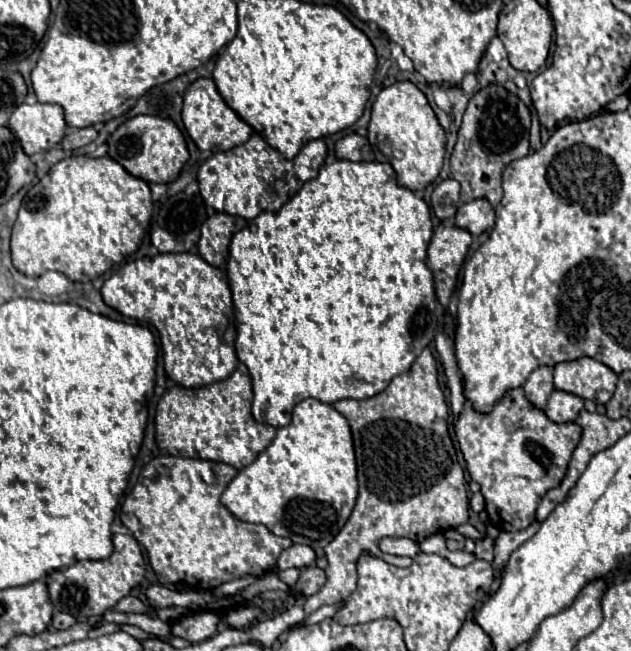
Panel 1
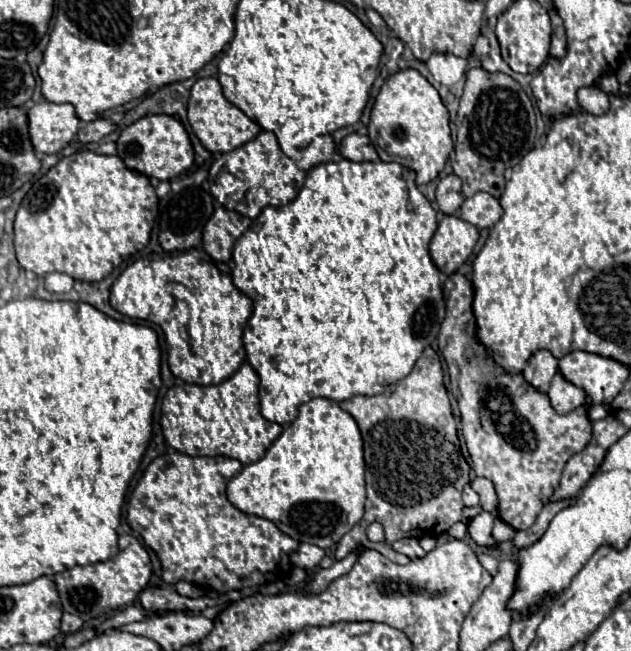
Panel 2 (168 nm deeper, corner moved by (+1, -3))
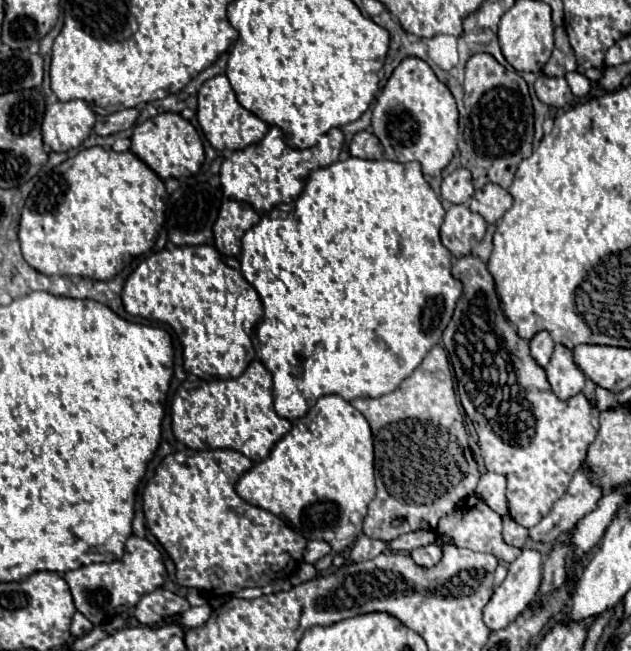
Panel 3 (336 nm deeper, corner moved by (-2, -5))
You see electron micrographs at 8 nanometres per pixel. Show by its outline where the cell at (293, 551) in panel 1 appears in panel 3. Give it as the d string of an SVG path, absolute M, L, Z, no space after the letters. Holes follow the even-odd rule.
M310 541L308 547L304 549L304 561L306 563L316 563L326 553L330 553L330 545L326 541Z

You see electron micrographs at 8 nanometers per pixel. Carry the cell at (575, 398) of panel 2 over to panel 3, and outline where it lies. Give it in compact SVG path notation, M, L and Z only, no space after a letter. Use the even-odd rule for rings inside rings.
M556 345L554 355L546 367L546 375L548 375L548 383L552 385L552 391L562 401L574 397L584 389L586 377L576 367L570 349L566 349L564 345Z

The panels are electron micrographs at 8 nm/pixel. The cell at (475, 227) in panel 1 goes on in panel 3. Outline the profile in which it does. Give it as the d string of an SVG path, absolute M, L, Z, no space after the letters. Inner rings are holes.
M492 183L478 189L470 201L470 209L482 215L486 223L496 223L504 215L504 211L508 211L508 207L512 207L510 193Z

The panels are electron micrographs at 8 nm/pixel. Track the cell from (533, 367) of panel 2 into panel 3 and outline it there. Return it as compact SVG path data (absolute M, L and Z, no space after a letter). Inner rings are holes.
M546 331L534 335L534 339L530 341L530 355L540 367L546 367L550 363L552 351L554 351L554 341Z

